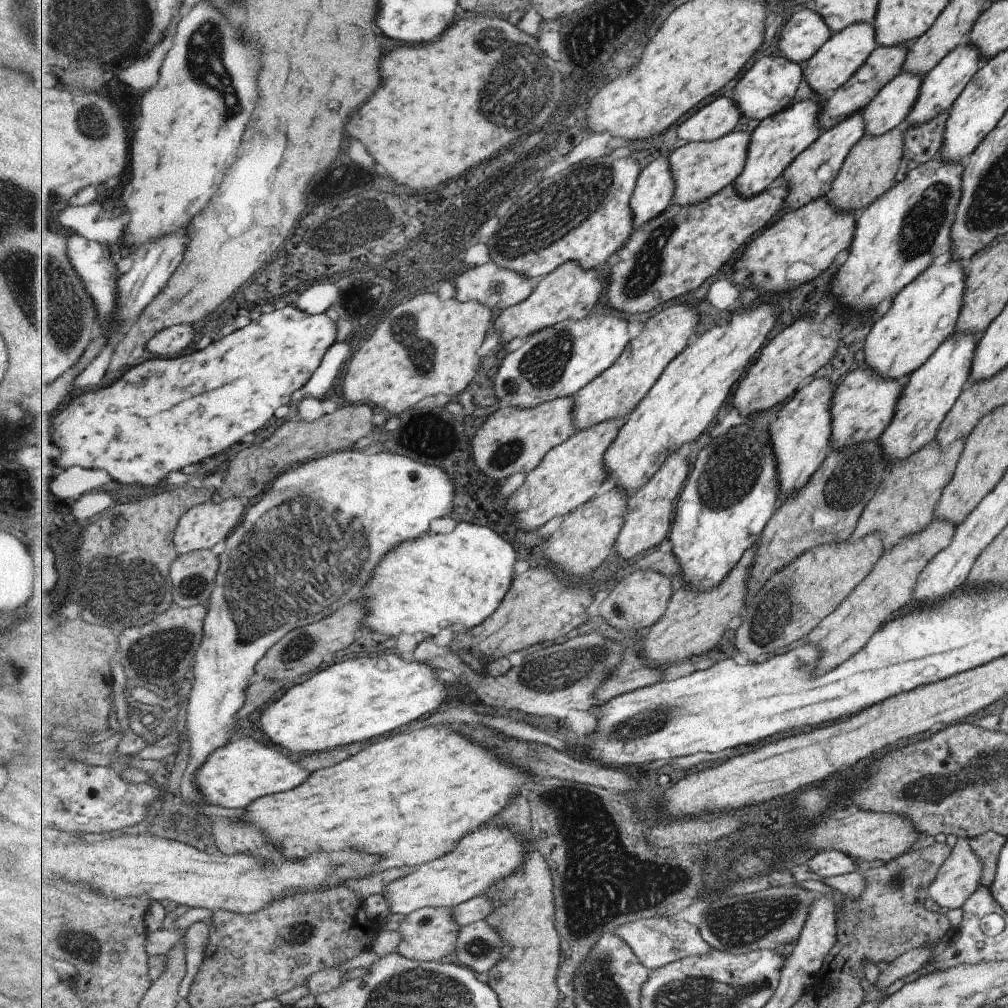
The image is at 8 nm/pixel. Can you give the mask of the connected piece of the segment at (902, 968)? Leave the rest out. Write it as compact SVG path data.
M924 944L922 947L905 952L897 959L888 963L888 966L879 972L878 979L875 984L873 984L874 988L883 994L886 988L892 986L896 980L899 978L904 979L905 976L922 968L922 965L930 958L935 947L936 945L926 947Z

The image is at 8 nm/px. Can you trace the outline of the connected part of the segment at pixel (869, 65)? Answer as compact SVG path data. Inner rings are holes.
M904 44L891 47L877 46L868 55L863 66L844 86L835 90L827 99L821 99L820 102L824 102L824 110L819 125L823 127L823 130L830 130L839 122L851 117L854 113L860 112L883 86L886 86L888 82L900 74L906 53L907 47Z

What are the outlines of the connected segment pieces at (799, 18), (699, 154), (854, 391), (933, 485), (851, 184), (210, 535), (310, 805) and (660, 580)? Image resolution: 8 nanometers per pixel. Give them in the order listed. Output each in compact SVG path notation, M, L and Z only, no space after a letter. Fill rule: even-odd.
M804 9L786 24L777 40L782 56L799 63L814 57L832 36L820 14Z
M737 131L714 142L696 141L688 143L670 154L671 169L678 179L678 189L675 200L683 207L699 205L727 186L746 170L747 160L750 157L751 138L754 132Z
M869 367L851 371L838 386L834 396L831 414L834 416L831 442L834 450L851 447L868 441L878 441L883 430L891 423L895 414L896 401L903 394L906 379L884 379L876 375Z
M957 440L953 442L945 451L940 450L937 441L929 442L919 451L916 451L911 457L904 461L900 461L892 466L892 470L887 472L886 478L880 482L876 494L868 501L864 507L862 516L859 518L858 524L855 526L855 532L851 534L848 542L853 543L863 539L865 536L877 533L883 542L883 554L888 549L895 547L906 537L918 534L923 531L933 520L933 510L936 503L941 497L943 488L950 482L953 477L955 466L959 461L964 448L965 440Z
M899 127L879 137L866 137L852 148L843 162L834 184L824 197L840 211L852 211L855 215L875 203L895 185L895 176L903 155L904 132Z
M240 497L228 498L221 503L210 500L196 506L195 509L190 509L179 522L179 528L175 534L175 541L180 555L214 548L222 540L226 541L242 524L247 509L245 501Z
M454 724L450 726L452 728L424 727L423 729L406 732L406 734L401 733L389 736L385 740L382 739L381 742L367 745L356 755L348 757L343 763L329 769L320 769L313 772L312 776L308 777L304 784L297 786L295 789L259 798L258 801L254 801L250 806L247 806L245 817L241 820L244 820L246 825L254 825L261 828L267 834L268 844L271 848L279 849L291 861L310 858L315 852L320 851L332 853L338 852L338 850L360 850L360 852L381 857L382 862L379 864L379 870L382 872L384 870L392 870L396 866L398 868L402 868L402 866L420 866L442 858L445 854L450 854L466 838L468 833L490 826L491 822L500 813L503 813L504 808L510 802L510 798L514 794L522 792L524 784L536 776L529 773L524 774L522 770L504 764L502 760L492 756L492 752L488 752L486 748L474 744L472 740L468 740L466 736L456 732Z
M648 570L638 571L633 575L626 576L610 592L600 606L600 615L606 622L626 635L628 638L637 630L653 627L667 613L678 581L665 574Z

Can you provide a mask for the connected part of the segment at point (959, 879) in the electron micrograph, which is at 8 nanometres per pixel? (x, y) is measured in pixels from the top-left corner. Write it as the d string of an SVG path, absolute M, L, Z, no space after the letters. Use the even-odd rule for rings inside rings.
M959 837L929 886L928 897L941 907L960 908L978 886L983 886L982 876L983 860L973 851L967 839Z

